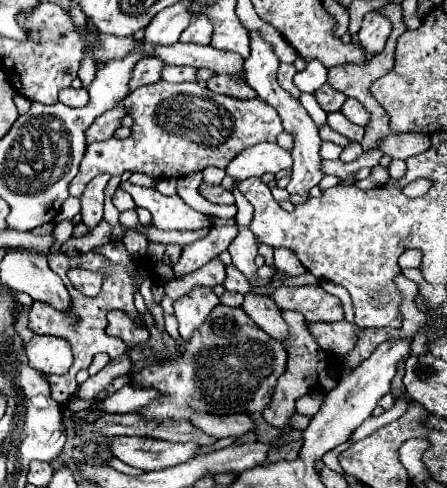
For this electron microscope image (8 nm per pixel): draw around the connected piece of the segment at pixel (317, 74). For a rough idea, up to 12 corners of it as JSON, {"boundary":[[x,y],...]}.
{"boundary":[[312,60],[294,76],[300,92],[314,94],[326,82],[326,68]]}

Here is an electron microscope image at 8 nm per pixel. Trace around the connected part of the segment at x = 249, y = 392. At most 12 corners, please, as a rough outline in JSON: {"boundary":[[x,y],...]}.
{"boundary":[[218,304],[178,360],[132,382],[146,420],[262,412],[286,350]]}

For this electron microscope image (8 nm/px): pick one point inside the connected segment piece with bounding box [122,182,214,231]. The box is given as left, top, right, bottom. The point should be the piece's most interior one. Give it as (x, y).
(168, 212)

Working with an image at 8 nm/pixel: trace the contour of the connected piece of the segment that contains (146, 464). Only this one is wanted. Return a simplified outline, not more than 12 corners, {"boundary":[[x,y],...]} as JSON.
{"boundary":[[138,436],[112,438],[110,450],[144,472],[196,456],[200,444]]}

